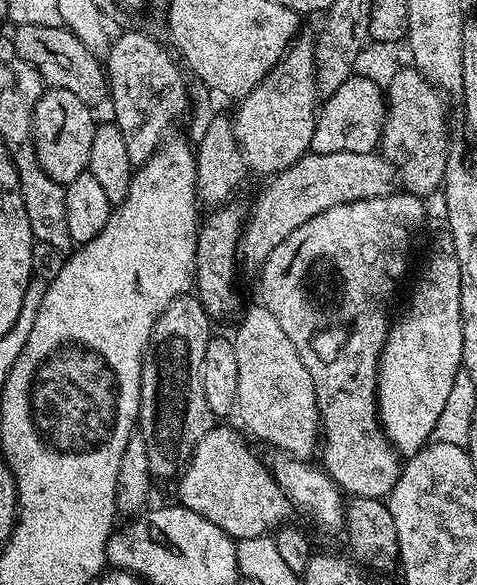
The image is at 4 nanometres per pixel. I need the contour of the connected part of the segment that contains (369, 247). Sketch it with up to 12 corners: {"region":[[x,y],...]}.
{"region":[[425,201],[330,206],[259,269],[310,370],[322,468],[387,497],[388,303]]}

